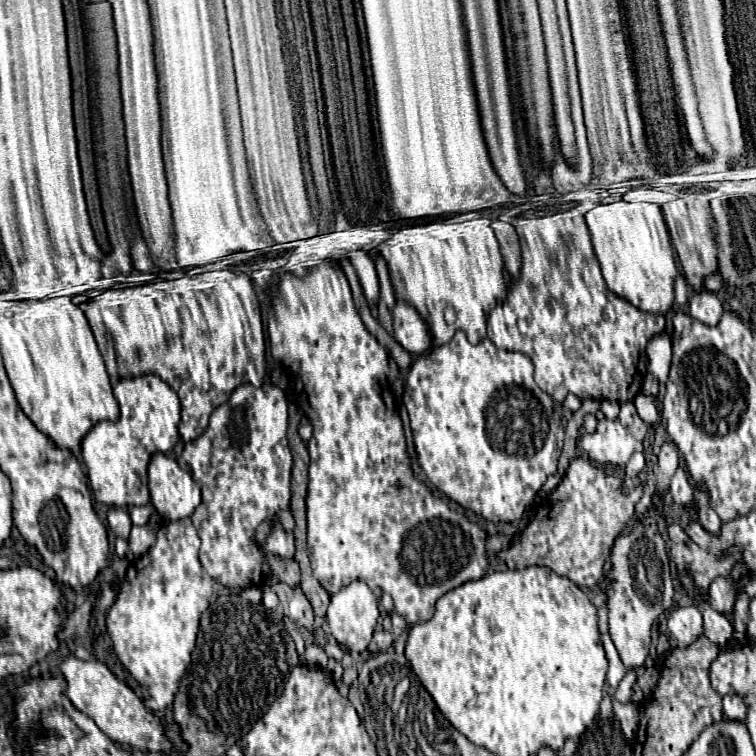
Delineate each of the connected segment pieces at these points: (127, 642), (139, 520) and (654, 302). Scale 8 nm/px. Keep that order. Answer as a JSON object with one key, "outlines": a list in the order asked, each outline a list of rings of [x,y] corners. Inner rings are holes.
{"outlines":[[[[190,518],[162,522],[156,532],[156,544],[130,566],[120,586],[112,614],[106,616],[108,634],[118,660],[138,680],[144,704],[158,712],[172,704],[190,654],[196,644],[200,614],[208,608],[212,596],[212,578],[198,560],[200,538]]],[[[152,504],[134,506],[134,508],[130,508],[130,518],[132,518],[132,522],[134,522],[136,526],[144,526],[144,524],[150,520],[152,512],[154,512],[154,506],[152,506]]],[[[641,186],[628,191],[620,202],[600,204],[592,208],[586,214],[586,224],[590,228],[594,250],[602,266],[602,276],[608,288],[642,312],[668,314],[674,306],[674,282],[680,272],[676,268],[670,234],[662,210],[658,206],[666,202],[640,200],[638,192],[642,188],[649,187]],[[630,192],[632,196],[636,196],[636,200],[626,198]],[[646,202],[657,204],[646,204]]]]}

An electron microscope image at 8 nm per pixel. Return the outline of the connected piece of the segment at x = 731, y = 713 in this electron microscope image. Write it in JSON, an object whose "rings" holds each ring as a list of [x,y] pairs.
{"rings":[[[728,694],[724,696],[724,718],[726,720],[740,720],[744,722],[744,716],[746,716],[746,704],[744,704],[744,698],[738,696],[738,694]]]}

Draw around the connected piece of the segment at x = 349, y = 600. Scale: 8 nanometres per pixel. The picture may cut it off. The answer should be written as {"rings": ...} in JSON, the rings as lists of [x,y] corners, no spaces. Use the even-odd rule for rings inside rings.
{"rings":[[[352,580],[340,592],[330,596],[326,622],[328,622],[330,632],[338,644],[344,644],[350,652],[360,654],[368,648],[368,644],[372,640],[372,632],[378,622],[378,616],[380,616],[378,614],[378,600],[376,600],[374,592],[368,588],[368,584],[364,584],[364,580]]]}

